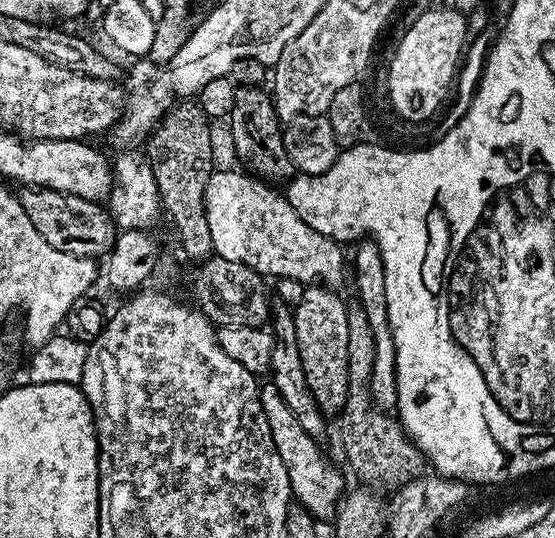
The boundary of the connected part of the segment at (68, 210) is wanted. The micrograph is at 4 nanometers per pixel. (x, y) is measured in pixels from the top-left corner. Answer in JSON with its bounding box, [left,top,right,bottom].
[17,185,117,260]

